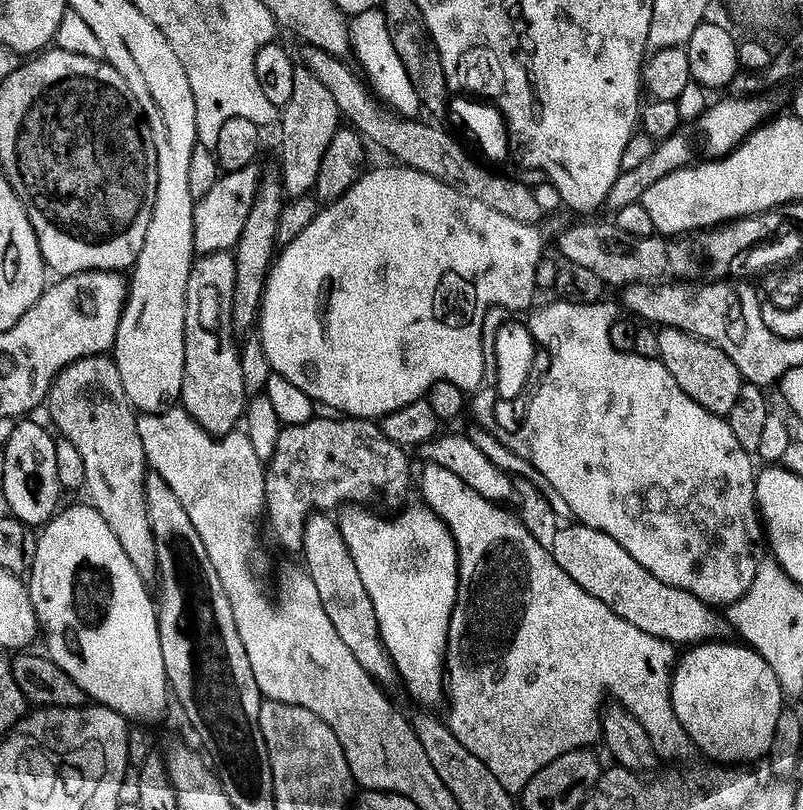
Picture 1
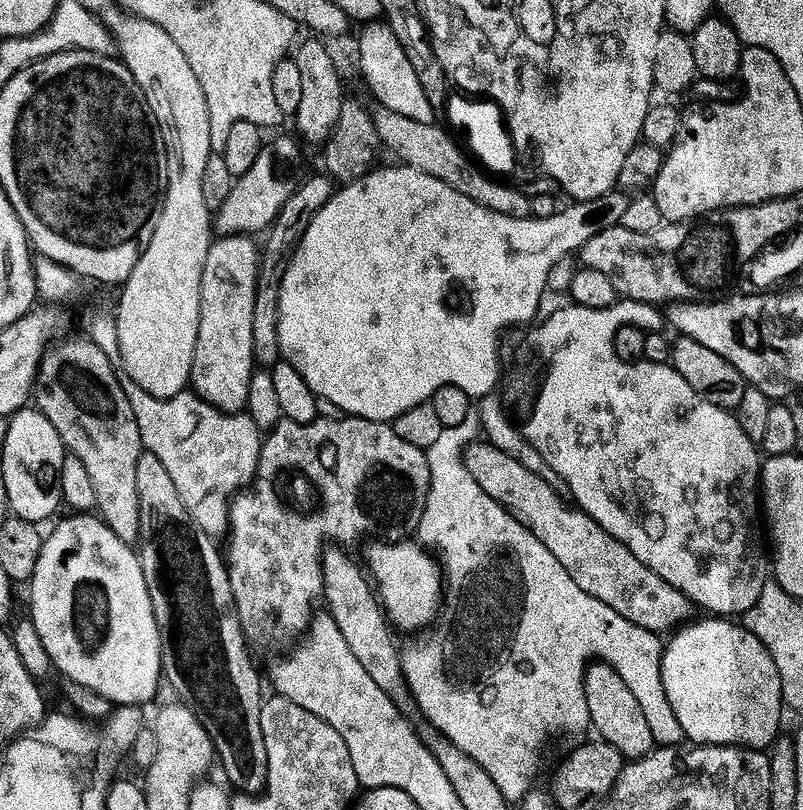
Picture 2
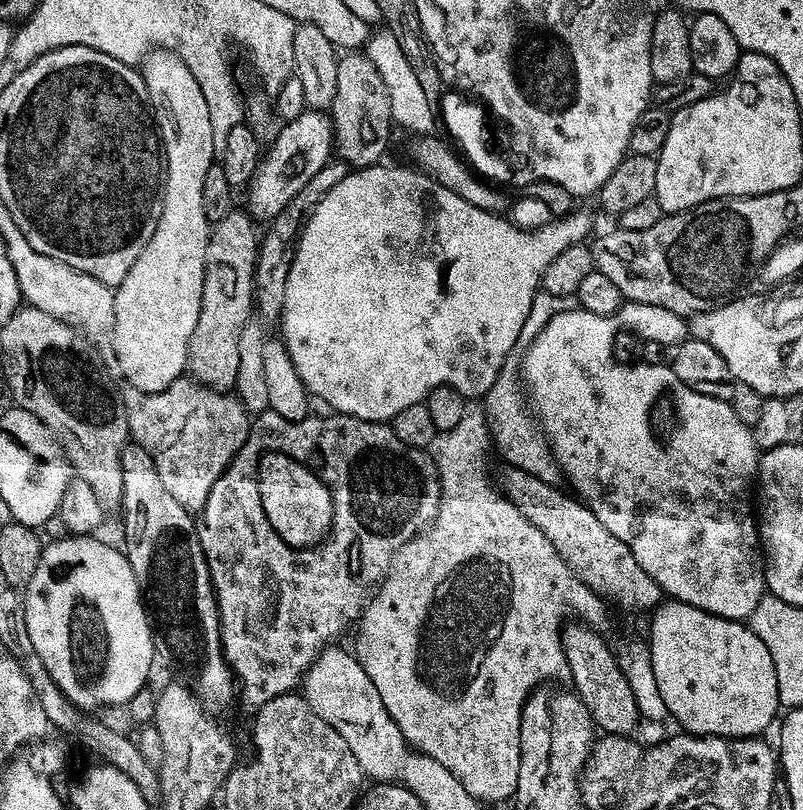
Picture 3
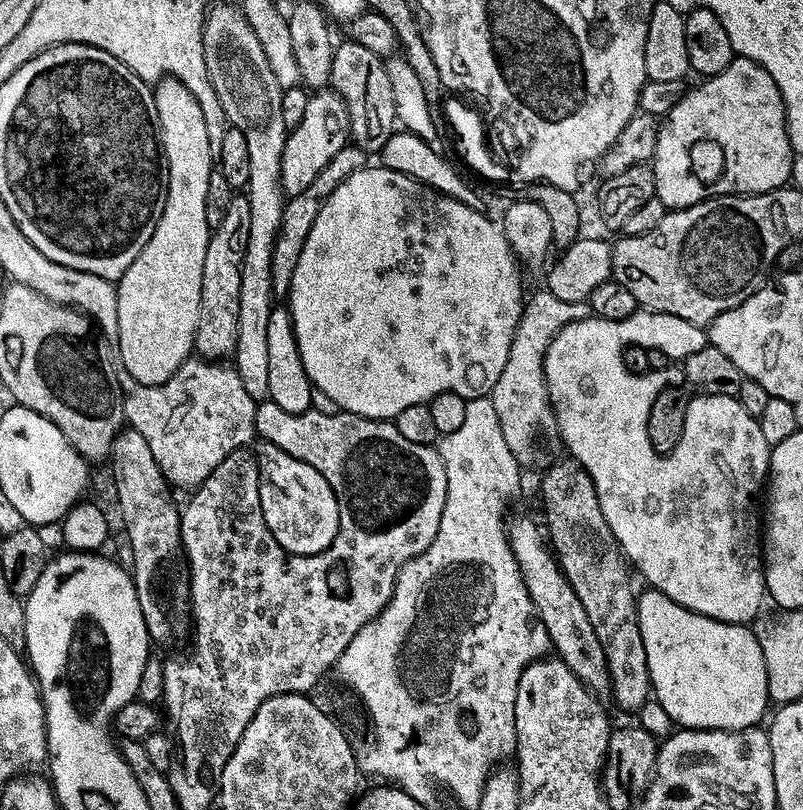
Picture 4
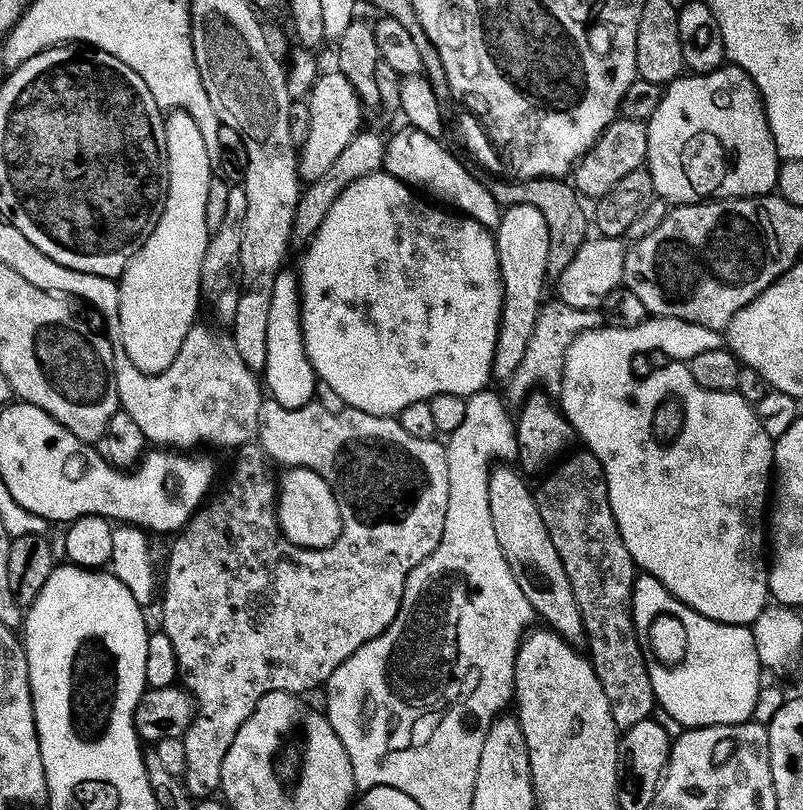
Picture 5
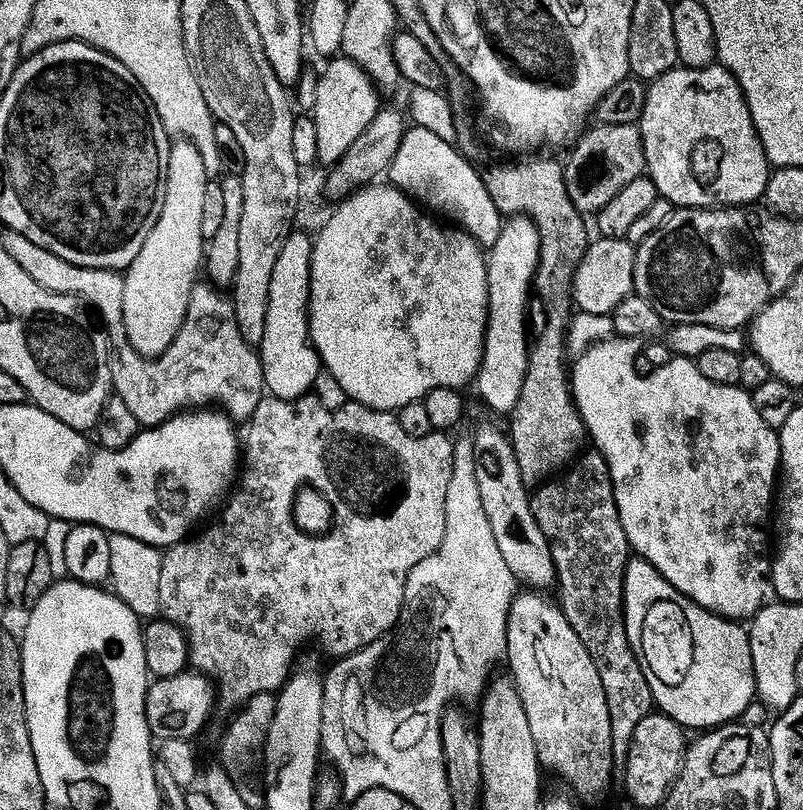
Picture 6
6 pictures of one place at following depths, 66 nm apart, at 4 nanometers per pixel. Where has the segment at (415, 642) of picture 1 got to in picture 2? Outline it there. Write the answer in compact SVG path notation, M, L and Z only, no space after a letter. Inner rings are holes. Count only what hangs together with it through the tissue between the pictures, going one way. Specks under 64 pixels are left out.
M412 538L379 543L372 544L365 550L363 563L366 565L367 575L378 585L378 599L385 616L395 627L397 624L398 627L405 628L408 632L414 631L415 628L427 629L435 621L442 599L442 568L437 557L427 547L421 546Z

